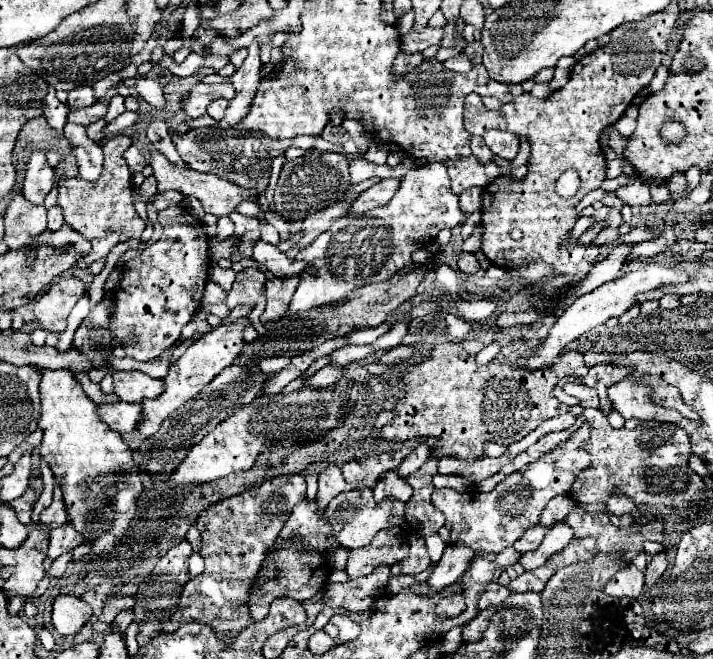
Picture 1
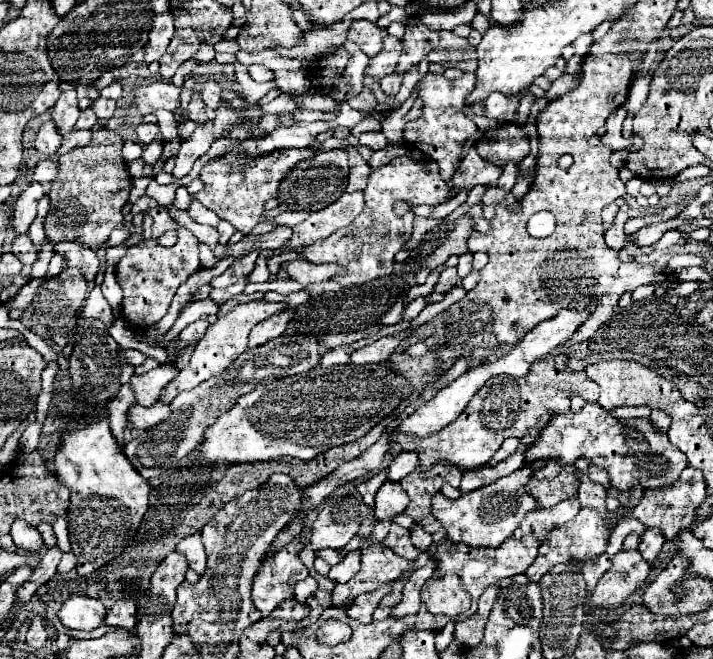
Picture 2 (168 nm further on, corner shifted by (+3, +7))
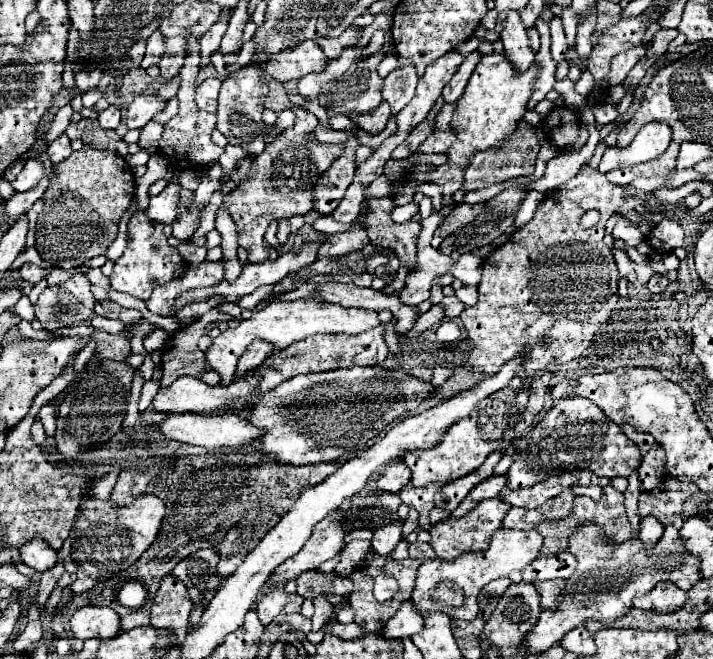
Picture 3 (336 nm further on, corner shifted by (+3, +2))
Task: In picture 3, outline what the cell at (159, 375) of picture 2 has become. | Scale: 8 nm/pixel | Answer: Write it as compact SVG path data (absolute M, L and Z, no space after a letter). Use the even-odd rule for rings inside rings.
M185 376L185 378L177 378L177 382L173 382L167 388L159 388L157 396L153 398L153 408L157 412L199 412L199 414L225 414L229 410L229 404L233 400L241 400L245 404L245 408L249 410L259 398L249 398L251 390L257 386L257 378L241 378L235 380L229 386L209 386L205 382L201 382L199 378L193 376Z

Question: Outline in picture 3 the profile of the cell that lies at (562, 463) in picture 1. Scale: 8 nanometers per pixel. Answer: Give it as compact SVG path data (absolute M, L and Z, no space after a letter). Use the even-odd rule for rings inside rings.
M499 496L497 498L489 498L485 502L479 502L469 514L461 516L461 518L447 518L441 520L437 524L431 526L431 548L435 550L435 554L439 558L457 558L461 552L475 552L475 550L485 550L485 546L489 546L489 538L491 534L495 534L495 530L499 530L503 524L505 514L509 512L511 506L507 506L507 502L503 502Z

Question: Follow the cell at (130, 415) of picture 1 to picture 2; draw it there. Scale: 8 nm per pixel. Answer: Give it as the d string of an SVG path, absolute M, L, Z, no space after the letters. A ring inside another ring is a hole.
M157 403L153 407L133 405L129 411L129 425L135 429L149 429L149 427L165 421L169 417L169 413L171 413L171 407L165 403Z

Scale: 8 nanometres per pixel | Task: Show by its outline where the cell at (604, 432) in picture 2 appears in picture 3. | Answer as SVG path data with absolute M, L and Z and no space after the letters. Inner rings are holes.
M567 398L567 400L557 400L555 406L543 416L543 420L529 434L523 434L517 440L517 444L513 446L513 464L507 472L507 488L519 490L519 488L533 486L541 482L541 472L551 474L551 472L565 472L565 470L577 470L577 468L589 468L597 476L627 478L639 468L639 464L641 464L639 446L633 440L629 440L615 422L609 422L609 418L605 418L605 414L601 412L597 404L589 402L587 398Z

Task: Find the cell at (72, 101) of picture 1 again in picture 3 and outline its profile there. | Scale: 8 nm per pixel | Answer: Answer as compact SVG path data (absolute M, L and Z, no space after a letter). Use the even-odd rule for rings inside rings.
M63 132L59 138L55 138L49 148L47 148L47 154L49 154L49 160L53 164L59 164L61 160L65 160L69 154L71 154L71 144L69 144L69 136Z

